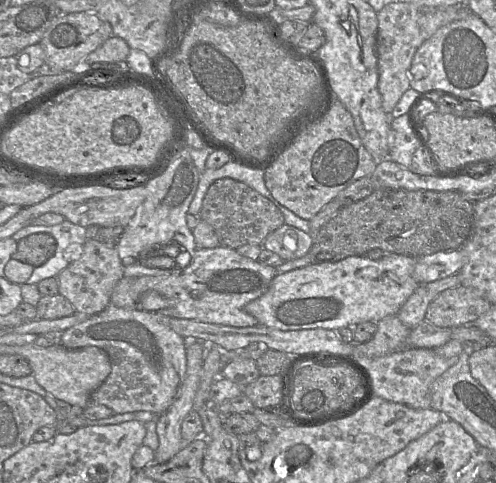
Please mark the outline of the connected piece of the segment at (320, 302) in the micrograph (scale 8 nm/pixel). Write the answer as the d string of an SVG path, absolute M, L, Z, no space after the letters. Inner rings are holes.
M388 254L372 260L366 256L350 256L337 262L320 262L278 273L267 291L245 305L245 311L255 317L259 324L282 331L323 328L339 330L354 327L366 321L379 322L389 315L397 315L402 305L419 284L413 278L416 258Z

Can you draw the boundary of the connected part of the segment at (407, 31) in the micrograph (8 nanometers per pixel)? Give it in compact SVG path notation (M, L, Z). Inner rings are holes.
M408 2L389 3L377 13L378 90L386 113L392 112L402 95L410 88L409 69L419 47L440 27L461 20L470 13L467 5L430 7Z

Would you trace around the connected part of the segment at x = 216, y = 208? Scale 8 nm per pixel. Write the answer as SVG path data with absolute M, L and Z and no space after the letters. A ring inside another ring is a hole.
M230 177L217 179L210 185L198 216L213 228L221 246L233 249L246 244L262 245L271 232L285 224L282 212L270 200Z

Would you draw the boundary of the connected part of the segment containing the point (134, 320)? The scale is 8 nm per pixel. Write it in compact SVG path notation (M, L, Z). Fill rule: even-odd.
M109 304L100 313L62 332L61 344L68 349L95 346L104 350L110 358L111 372L105 381L92 392L91 402L104 405L116 414L149 411L162 414L174 400L186 373L186 340L174 332L166 321L170 318L159 311L141 308L127 309Z

